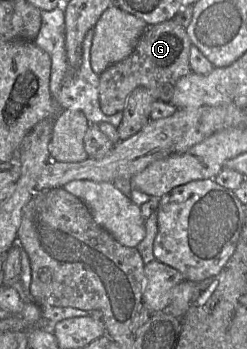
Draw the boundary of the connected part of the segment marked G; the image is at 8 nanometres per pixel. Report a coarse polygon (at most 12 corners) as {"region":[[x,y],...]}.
{"region":[[173,20],[147,26],[131,55],[99,76],[105,115],[146,88],[169,102],[192,72],[192,42]]}

